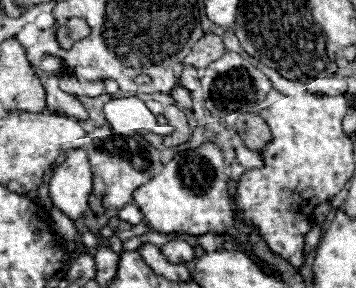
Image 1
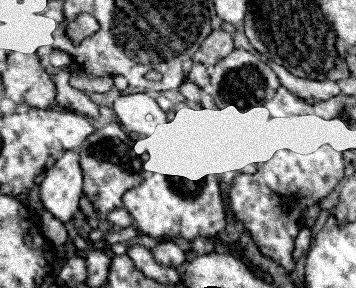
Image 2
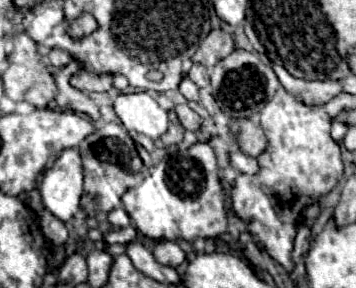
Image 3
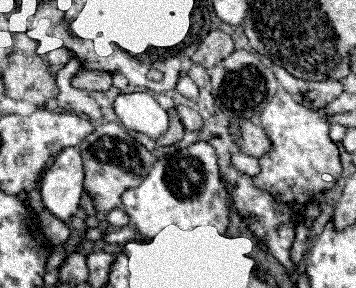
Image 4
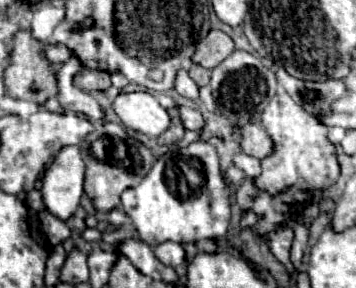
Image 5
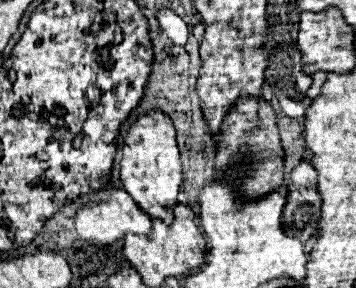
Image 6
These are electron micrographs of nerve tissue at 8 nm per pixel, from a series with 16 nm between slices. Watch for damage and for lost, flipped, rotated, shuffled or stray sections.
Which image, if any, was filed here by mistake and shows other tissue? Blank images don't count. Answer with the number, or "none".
6

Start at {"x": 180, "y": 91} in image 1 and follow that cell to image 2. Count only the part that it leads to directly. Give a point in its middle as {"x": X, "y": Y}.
{"x": 188, "y": 89}

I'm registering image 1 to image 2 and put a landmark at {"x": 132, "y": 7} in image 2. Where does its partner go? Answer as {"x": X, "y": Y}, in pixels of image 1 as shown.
{"x": 123, "y": 10}

